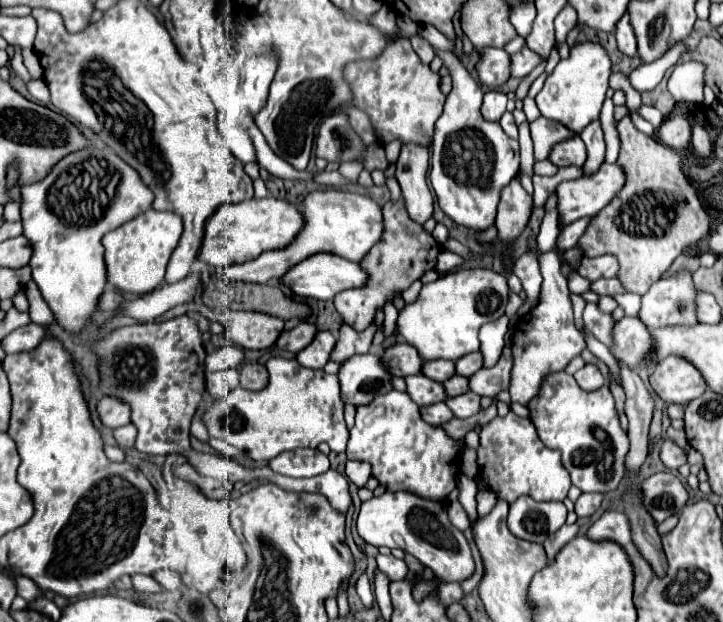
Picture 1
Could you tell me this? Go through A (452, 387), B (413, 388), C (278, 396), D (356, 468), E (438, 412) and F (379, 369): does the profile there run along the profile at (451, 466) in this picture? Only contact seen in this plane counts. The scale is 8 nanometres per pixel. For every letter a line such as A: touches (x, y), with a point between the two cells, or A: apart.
A: apart
B: touches (412, 399)
C: touches (348, 441)
D: touches (363, 461)
E: touches (426, 420)
F: touches (375, 397)

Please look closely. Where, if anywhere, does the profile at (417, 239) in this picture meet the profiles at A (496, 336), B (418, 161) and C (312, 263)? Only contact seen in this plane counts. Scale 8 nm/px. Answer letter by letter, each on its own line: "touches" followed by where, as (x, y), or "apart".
A: apart
B: touches (408, 212)
C: touches (357, 287)

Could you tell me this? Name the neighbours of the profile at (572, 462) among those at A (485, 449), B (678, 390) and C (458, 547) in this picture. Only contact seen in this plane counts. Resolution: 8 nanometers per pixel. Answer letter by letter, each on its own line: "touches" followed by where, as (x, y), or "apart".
A: touches (551, 449)
B: apart
C: apart

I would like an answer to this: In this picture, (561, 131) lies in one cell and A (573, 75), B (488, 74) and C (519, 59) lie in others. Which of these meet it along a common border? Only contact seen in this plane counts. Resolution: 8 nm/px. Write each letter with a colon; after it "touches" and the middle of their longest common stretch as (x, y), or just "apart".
A: touches (560, 123)
B: apart
C: apart

